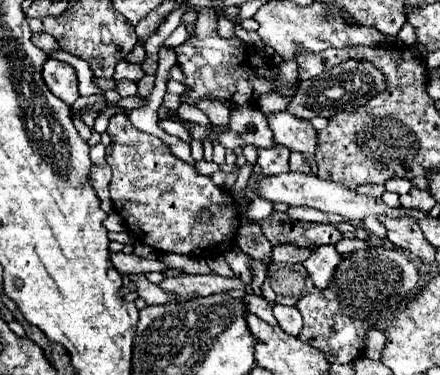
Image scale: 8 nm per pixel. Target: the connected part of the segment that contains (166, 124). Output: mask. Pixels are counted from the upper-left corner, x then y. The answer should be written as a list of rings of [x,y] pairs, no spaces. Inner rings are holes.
[[[159,120],[159,126],[161,126],[167,134],[173,134],[173,136],[185,140],[185,142],[191,142],[191,134],[189,134],[179,122],[175,122],[175,120]]]

